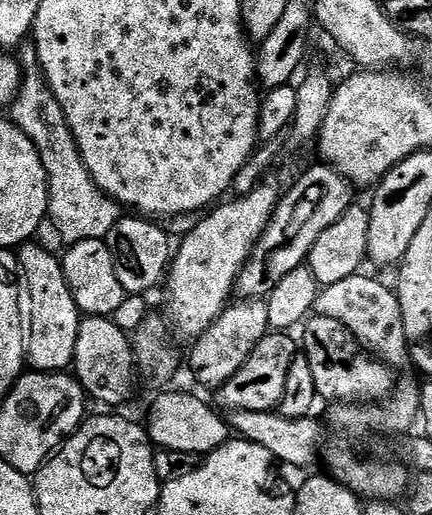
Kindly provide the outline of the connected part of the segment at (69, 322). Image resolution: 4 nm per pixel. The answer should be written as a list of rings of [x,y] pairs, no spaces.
[[[27,242],[17,249],[20,295],[22,298],[22,326],[26,330],[26,362],[35,372],[66,372],[74,363],[76,334],[80,330],[82,316],[72,298],[72,290],[64,278],[61,259],[53,256],[38,242]]]

